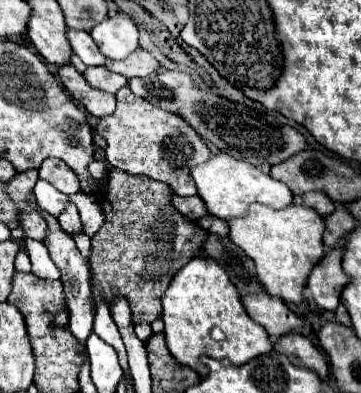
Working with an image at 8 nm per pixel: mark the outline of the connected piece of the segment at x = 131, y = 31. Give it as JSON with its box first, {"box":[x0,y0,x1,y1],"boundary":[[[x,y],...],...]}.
{"box":[90,16,138,60],"boundary":[[[128,16],[106,18],[90,32],[92,40],[106,58],[122,60],[138,48],[138,28]]]}

